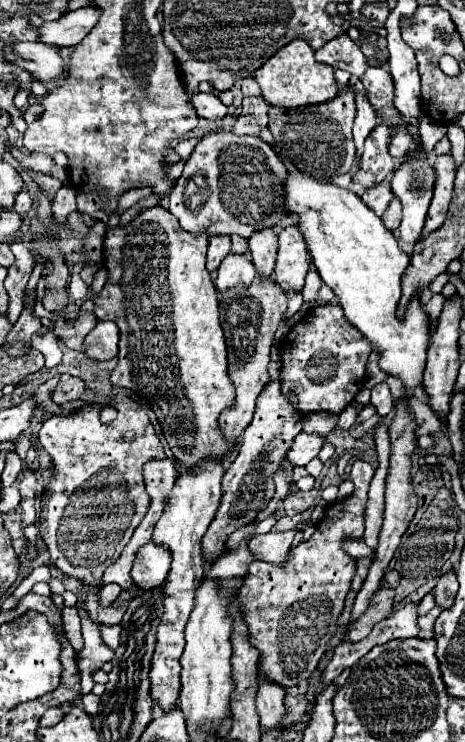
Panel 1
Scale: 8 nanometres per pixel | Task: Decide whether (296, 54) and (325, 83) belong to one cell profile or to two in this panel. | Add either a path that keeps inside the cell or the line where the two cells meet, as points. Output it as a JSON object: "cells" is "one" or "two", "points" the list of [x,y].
{"cells":"one","points":[[304,62]]}

